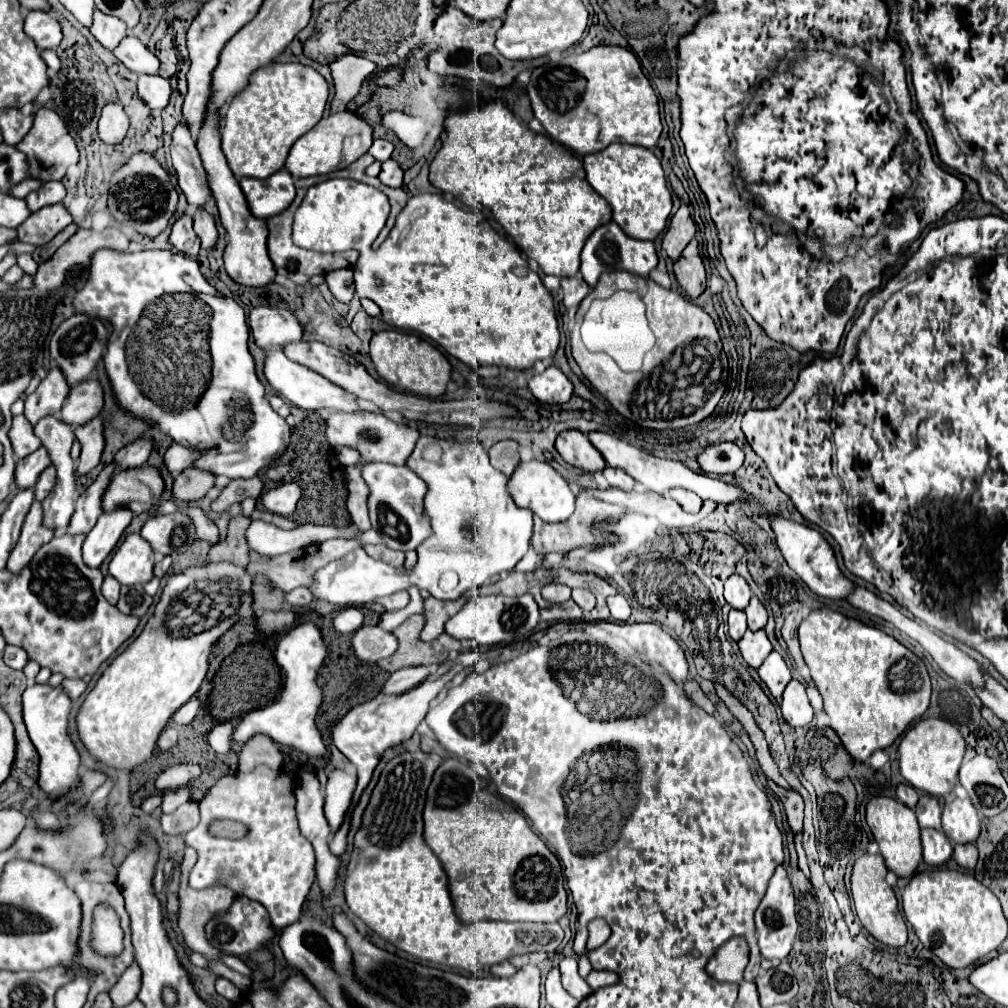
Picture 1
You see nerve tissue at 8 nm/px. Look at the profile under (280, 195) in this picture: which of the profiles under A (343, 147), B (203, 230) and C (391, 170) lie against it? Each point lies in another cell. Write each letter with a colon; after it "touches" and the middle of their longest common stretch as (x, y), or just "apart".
A: touches (290, 173)
B: apart
C: apart

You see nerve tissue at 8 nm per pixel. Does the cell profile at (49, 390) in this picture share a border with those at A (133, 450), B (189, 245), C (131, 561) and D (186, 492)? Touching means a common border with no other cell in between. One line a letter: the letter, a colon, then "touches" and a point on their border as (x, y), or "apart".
A: apart
B: apart
C: apart
D: apart

